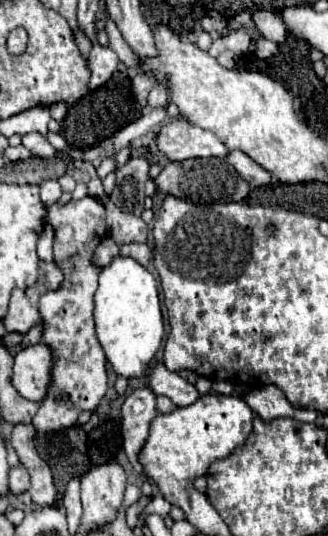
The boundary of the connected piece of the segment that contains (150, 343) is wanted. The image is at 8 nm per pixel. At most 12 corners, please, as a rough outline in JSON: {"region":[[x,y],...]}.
{"region":[[114,258],[94,296],[112,370],[144,376],[164,338],[154,276]]}

